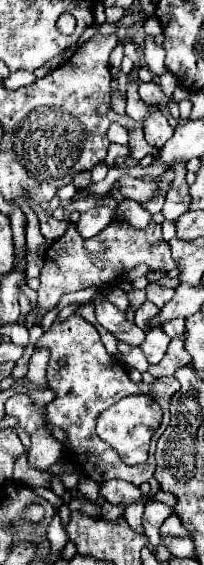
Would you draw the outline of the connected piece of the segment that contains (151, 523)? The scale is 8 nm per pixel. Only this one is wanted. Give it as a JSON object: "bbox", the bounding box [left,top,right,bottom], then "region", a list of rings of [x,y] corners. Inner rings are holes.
{"bbox":[143,502,171,547],"region":[[[151,502],[145,506],[143,526],[150,544],[153,544],[155,547],[162,542],[159,528],[161,523],[170,516],[171,510],[171,507],[161,502]]]}

